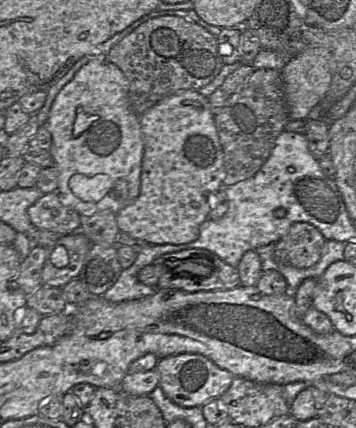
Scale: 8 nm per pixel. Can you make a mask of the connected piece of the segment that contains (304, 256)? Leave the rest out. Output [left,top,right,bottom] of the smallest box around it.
[274,222,327,268]

